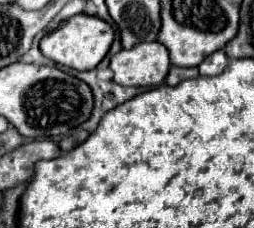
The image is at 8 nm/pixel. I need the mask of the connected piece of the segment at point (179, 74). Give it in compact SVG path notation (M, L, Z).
M172 66L170 72L168 72L168 78L166 78L166 84L168 86L176 86L182 80L188 80L188 78L198 78L198 68L178 68L178 66Z

